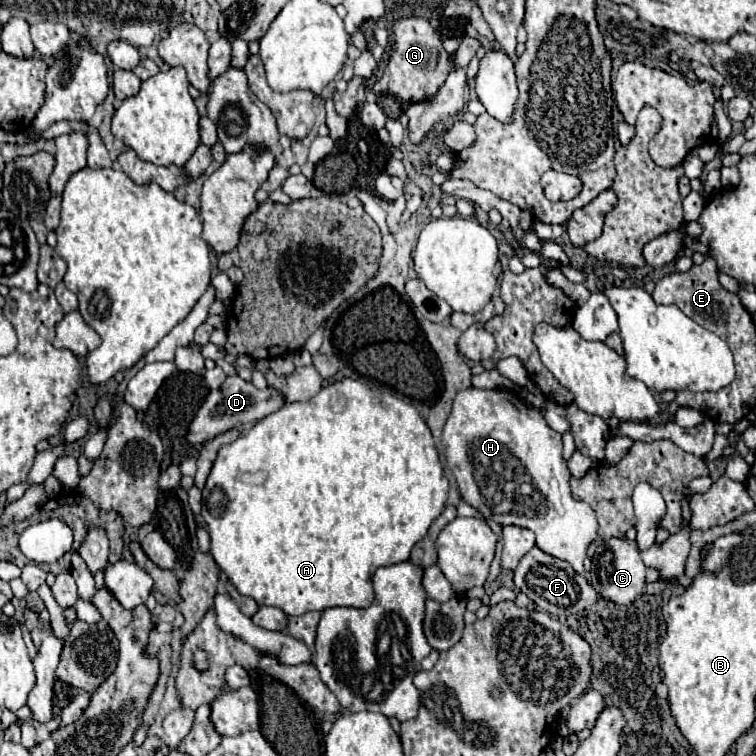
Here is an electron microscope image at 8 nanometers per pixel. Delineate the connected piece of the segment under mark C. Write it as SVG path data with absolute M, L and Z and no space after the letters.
M609 538L595 548L591 558L591 578L589 584L597 590L599 596L617 604L617 606L631 606L645 588L645 564L639 556L639 548L633 542L623 538Z

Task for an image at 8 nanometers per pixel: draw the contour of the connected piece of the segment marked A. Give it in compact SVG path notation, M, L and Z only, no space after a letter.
M366 378L337 380L321 388L319 394L315 394L307 402L291 402L279 408L277 412L267 414L247 434L241 434L235 442L221 446L207 478L207 484L203 488L201 516L211 536L211 556L243 596L251 596L253 600L257 600L257 604L281 608L289 616L301 616L311 610L325 610L333 606L367 608L373 602L373 568L405 562L415 542L419 542L427 534L431 522L443 512L449 480L443 474L433 434L409 398L397 394L394 390L382 390L380 385L381 383L376 385L376 382Z

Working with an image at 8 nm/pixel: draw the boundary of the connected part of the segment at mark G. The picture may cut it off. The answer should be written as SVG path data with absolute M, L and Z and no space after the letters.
M403 18L393 26L393 50L389 52L387 68L383 76L375 82L373 92L389 92L403 102L421 102L425 98L431 98L443 80L447 78L449 70L453 68L451 56L441 46L439 32L425 20L425 18Z

